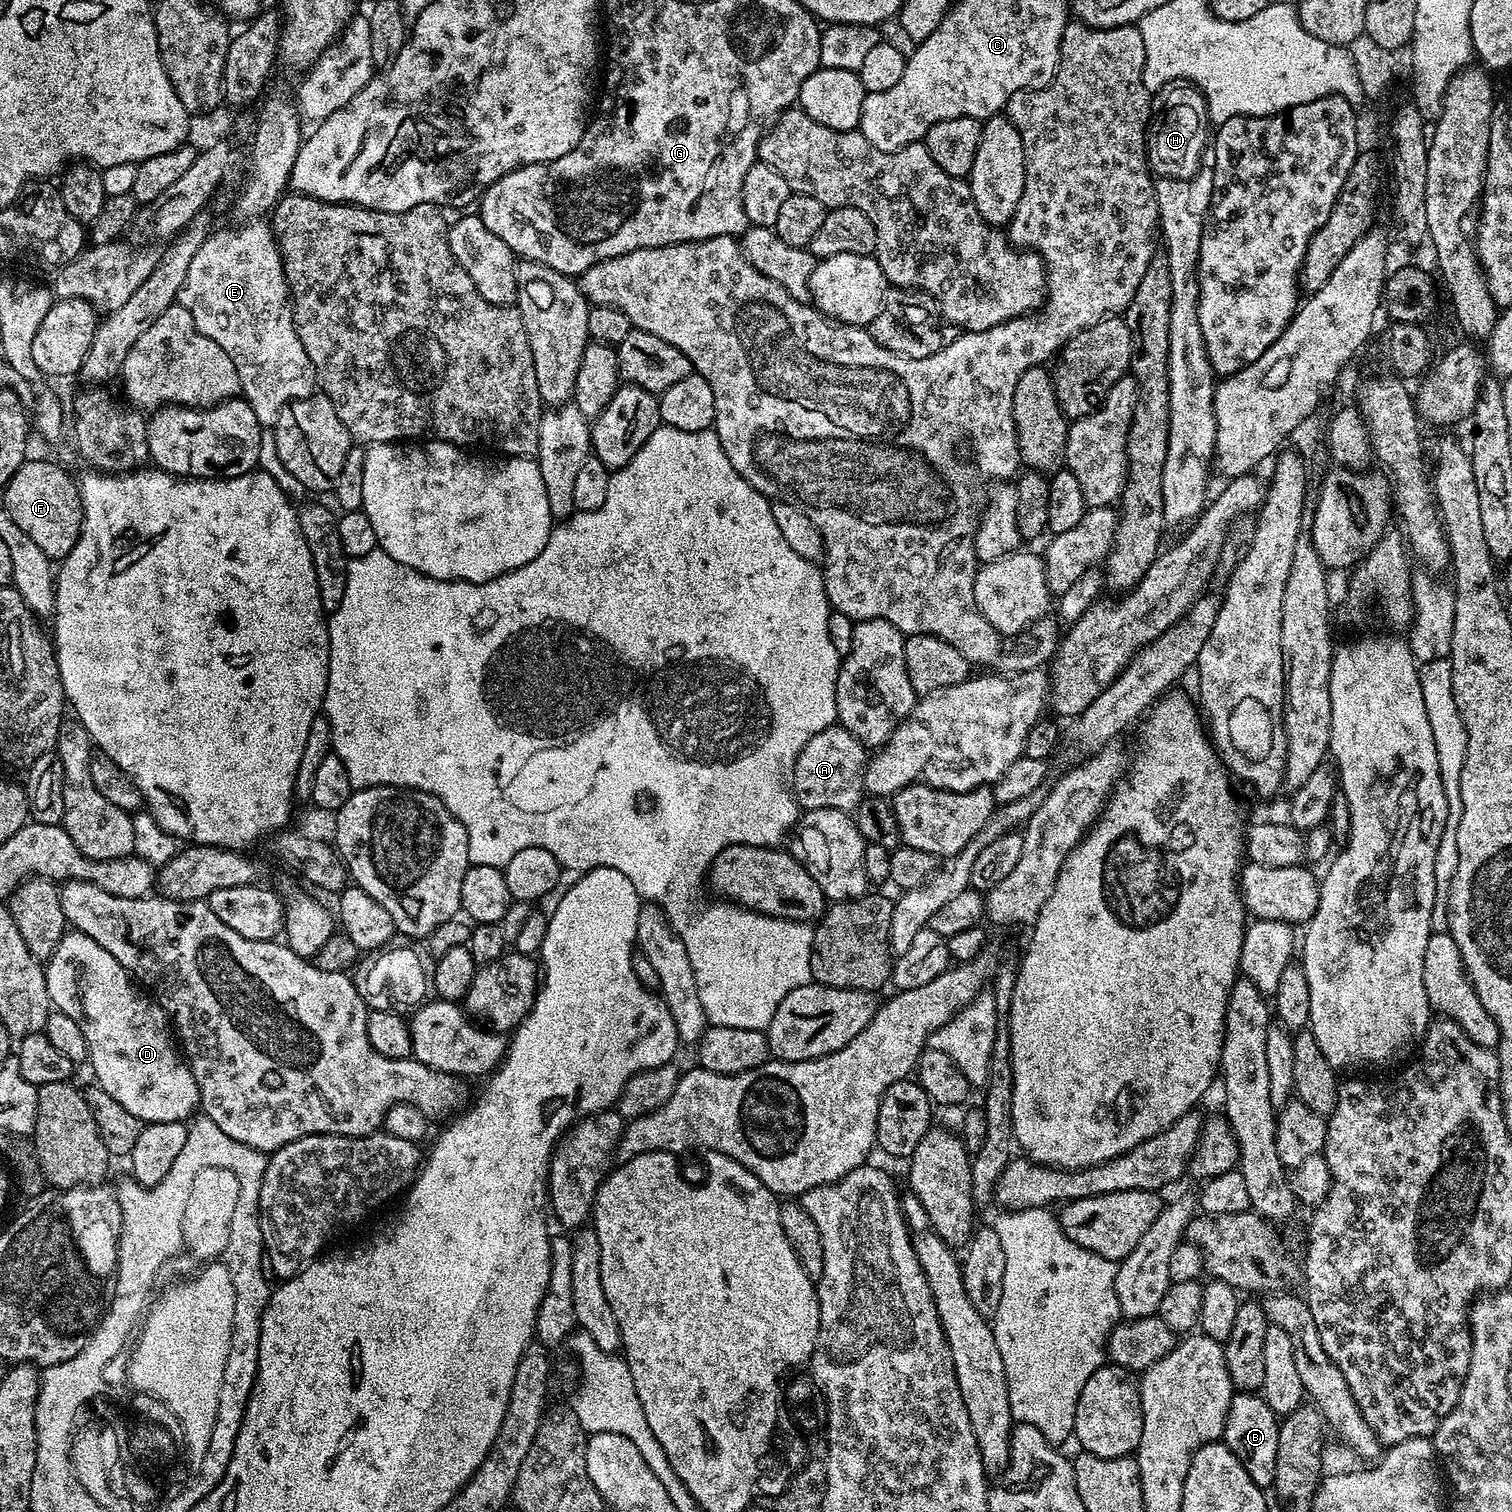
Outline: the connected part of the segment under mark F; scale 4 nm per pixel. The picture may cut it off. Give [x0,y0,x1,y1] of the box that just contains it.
[3,460,84,562]

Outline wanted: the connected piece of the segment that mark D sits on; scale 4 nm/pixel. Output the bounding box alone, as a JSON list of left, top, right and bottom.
[42,930,200,1124]

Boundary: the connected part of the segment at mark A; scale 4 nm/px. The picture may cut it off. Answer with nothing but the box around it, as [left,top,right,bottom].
[794,726,866,813]

